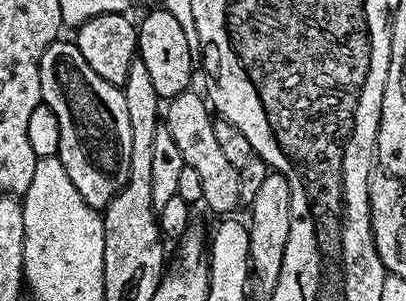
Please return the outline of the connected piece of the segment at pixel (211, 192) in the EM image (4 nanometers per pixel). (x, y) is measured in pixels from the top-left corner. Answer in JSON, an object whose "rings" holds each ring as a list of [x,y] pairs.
{"rings":[[[193,92],[179,94],[171,99],[166,106],[166,125],[170,136],[174,136],[174,144],[178,144],[178,152],[182,154],[185,166],[194,168],[198,177],[202,179],[202,192],[204,193],[203,205],[212,210],[232,210],[241,205],[238,192],[239,169],[226,160],[222,147],[214,137],[212,127],[214,118],[210,113],[210,106]]]}

